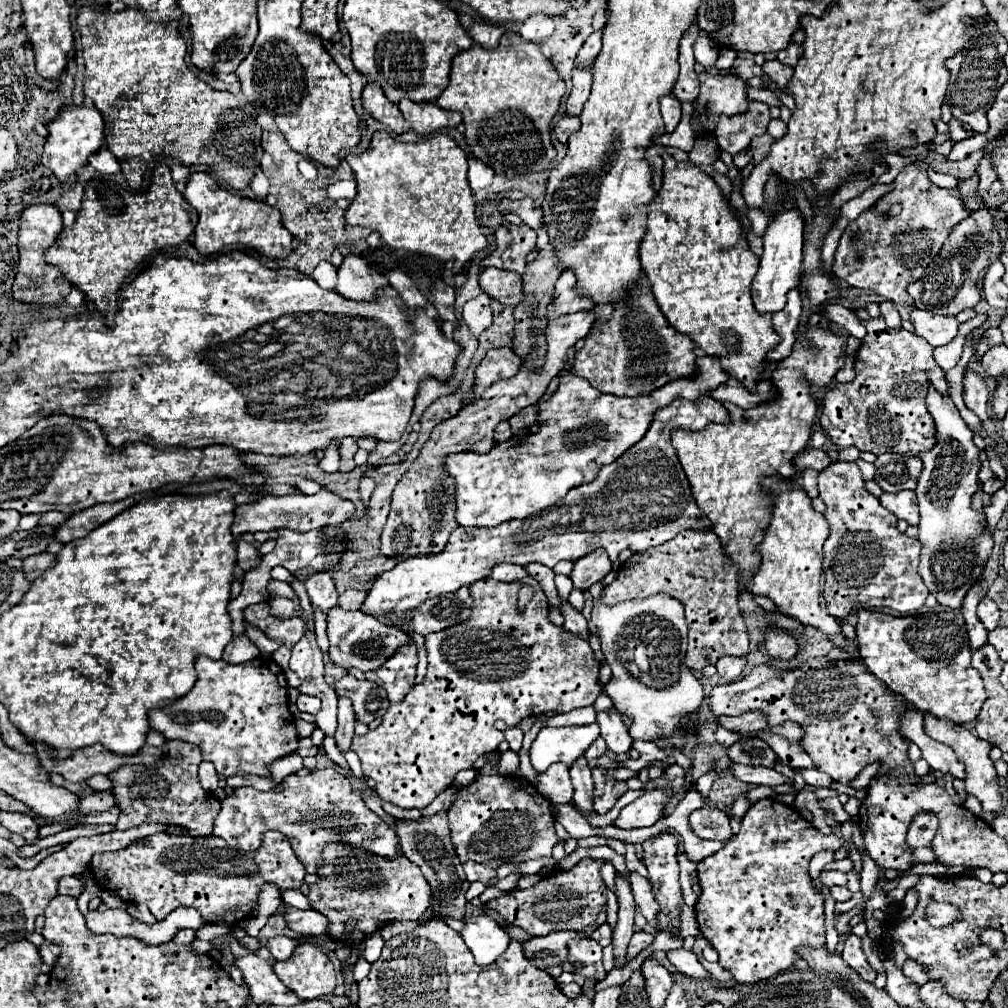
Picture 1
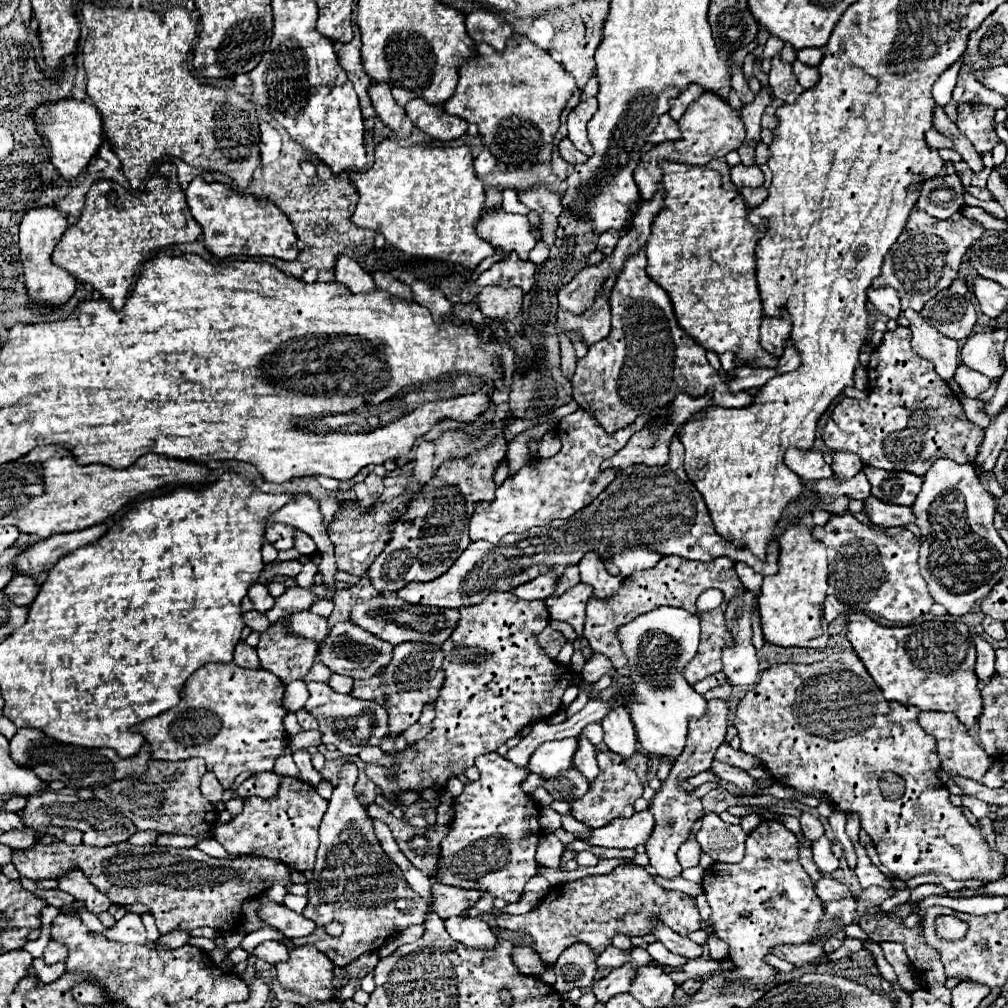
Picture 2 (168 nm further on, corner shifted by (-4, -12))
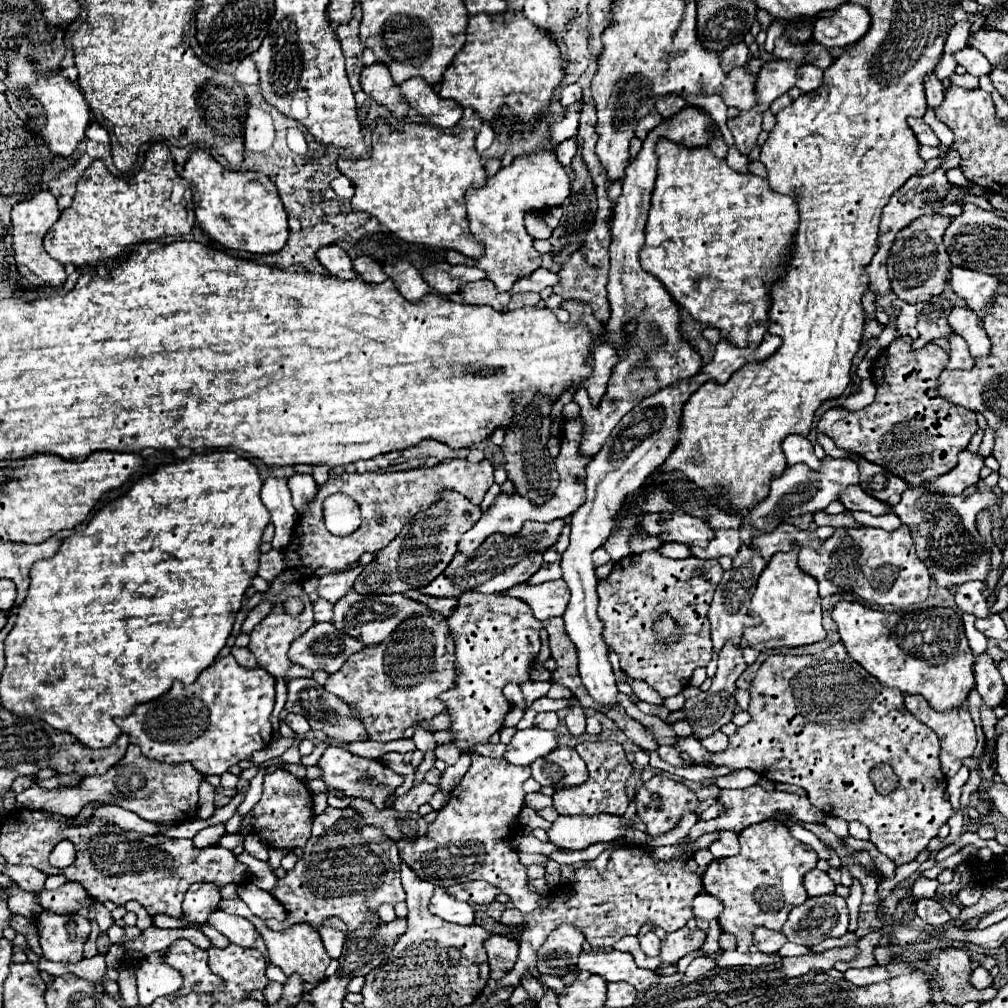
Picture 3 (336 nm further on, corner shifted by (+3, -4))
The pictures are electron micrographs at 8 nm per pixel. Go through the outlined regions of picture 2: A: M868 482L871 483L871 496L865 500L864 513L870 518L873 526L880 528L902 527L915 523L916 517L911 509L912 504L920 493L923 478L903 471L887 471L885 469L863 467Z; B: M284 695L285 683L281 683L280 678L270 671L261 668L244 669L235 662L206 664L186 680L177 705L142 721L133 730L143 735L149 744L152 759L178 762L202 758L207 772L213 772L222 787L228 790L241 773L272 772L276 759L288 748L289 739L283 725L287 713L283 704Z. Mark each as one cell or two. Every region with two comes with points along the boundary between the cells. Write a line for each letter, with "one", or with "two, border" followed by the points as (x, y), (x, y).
A: two, border (871, 496), (886, 502), (910, 507)
B: one

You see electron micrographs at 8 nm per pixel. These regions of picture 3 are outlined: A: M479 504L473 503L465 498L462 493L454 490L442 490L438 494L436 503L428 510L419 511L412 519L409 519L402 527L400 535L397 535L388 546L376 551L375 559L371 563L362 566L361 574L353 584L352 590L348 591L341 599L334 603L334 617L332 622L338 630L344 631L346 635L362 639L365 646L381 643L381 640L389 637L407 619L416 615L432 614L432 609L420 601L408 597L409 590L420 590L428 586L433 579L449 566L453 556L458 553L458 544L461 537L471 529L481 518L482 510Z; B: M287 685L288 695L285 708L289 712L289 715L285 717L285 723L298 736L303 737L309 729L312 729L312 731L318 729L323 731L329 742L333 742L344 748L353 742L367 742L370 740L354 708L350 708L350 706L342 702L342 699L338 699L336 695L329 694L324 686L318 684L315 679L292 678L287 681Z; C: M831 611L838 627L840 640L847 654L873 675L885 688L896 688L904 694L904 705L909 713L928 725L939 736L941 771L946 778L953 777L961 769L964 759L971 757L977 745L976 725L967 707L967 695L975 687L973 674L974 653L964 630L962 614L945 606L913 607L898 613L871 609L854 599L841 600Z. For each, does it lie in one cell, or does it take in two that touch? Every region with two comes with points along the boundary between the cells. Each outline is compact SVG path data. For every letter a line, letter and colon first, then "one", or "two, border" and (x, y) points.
A: two, border (352, 590), (354, 589), (365, 594), (407, 594)
B: two, border (289, 712), (300, 714), (311, 728)
C: two, border (904, 696), (906, 694), (921, 695), (938, 711), (966, 707)

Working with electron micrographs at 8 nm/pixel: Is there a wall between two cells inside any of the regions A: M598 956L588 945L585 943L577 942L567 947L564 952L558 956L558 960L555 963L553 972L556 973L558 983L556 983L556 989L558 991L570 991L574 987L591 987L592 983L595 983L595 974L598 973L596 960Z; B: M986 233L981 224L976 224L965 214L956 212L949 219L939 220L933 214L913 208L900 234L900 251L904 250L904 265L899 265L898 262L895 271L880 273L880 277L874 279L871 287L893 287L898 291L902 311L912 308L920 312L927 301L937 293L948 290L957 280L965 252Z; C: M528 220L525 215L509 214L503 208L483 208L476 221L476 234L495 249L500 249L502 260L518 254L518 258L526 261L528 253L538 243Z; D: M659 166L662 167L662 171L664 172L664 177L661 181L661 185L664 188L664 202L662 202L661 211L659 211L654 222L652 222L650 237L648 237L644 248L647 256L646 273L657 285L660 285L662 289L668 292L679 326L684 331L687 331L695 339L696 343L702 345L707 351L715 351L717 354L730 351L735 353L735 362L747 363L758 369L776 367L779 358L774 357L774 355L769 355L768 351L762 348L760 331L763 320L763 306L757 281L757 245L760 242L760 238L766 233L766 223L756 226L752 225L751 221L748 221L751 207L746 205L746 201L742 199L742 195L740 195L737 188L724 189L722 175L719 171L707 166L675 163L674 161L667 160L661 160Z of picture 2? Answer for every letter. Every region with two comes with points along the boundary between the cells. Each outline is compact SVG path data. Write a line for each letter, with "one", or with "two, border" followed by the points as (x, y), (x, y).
A: one
B: one
C: one
D: one

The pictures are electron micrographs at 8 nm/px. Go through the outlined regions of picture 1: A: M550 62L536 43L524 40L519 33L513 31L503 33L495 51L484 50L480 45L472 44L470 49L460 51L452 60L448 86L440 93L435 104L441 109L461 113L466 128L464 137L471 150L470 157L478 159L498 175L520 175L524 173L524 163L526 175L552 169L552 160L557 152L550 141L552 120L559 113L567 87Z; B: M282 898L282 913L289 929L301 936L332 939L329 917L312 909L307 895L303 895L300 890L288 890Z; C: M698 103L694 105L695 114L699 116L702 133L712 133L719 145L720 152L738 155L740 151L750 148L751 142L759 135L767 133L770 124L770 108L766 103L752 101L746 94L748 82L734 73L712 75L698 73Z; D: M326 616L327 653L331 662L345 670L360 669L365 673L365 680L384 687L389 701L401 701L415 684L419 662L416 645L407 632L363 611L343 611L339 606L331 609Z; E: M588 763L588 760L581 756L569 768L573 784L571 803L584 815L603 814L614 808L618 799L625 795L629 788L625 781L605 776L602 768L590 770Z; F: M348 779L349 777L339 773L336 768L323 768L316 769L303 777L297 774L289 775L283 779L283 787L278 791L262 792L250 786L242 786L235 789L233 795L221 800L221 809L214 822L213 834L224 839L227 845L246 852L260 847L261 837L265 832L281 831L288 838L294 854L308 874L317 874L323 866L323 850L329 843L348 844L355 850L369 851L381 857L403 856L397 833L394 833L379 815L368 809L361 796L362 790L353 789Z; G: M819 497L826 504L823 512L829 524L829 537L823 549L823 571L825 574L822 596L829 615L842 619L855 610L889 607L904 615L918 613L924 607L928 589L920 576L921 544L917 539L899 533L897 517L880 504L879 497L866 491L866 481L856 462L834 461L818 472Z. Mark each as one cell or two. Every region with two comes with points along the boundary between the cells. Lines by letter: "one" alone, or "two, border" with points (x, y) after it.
A: one
B: two, border (284, 907), (290, 905), (300, 909), (311, 909)
C: two, border (751, 102), (743, 112), (730, 115), (722, 114), (716, 120), (712, 133)
D: two, border (409, 639), (406, 645), (402, 646), (381, 666), (368, 670), (365, 674)
E: two, border (591, 770), (592, 805), (597, 813)
F: one
G: one

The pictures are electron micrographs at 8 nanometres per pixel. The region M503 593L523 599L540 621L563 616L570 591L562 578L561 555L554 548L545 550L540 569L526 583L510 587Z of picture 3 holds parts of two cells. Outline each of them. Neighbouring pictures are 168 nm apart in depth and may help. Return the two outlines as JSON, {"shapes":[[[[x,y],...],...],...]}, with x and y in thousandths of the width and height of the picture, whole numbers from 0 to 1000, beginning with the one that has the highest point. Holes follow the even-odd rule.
{"shapes":[[[[546,544],[539,548],[539,559],[536,564],[523,575],[524,580],[538,580],[558,574],[557,551],[552,545]]],[[[559,573],[538,580],[516,578],[499,588],[519,594],[536,616],[550,611],[559,611],[565,596],[565,586]]]]}

